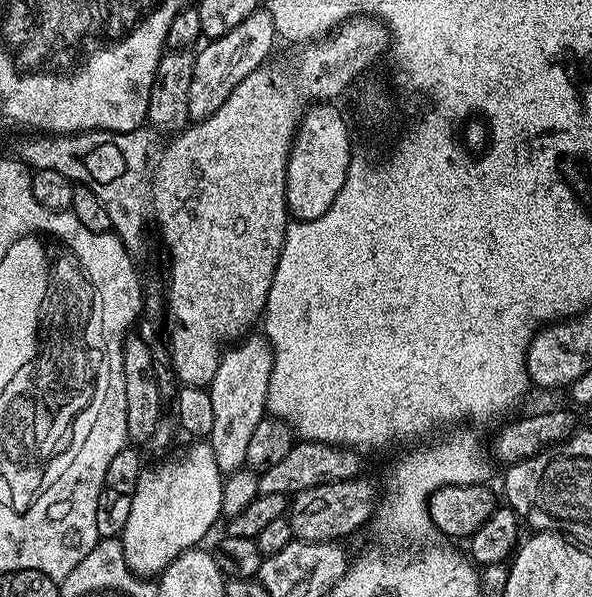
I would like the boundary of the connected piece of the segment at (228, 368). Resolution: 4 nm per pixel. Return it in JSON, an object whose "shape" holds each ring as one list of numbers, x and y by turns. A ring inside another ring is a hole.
{"shape":[[263,335,245,336,229,344,220,354,218,371,214,371,214,379,206,388,210,404,214,406,214,431,210,443,214,447,214,460,221,474,227,475,246,466,250,439,258,423,262,423,266,416,271,370,272,349]]}

